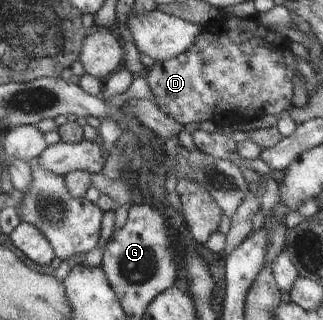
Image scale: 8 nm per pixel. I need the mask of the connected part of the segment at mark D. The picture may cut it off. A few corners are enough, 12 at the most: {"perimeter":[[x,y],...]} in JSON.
{"perimeter":[[257,17],[155,61],[152,101],[220,129],[289,105],[295,42]]}

